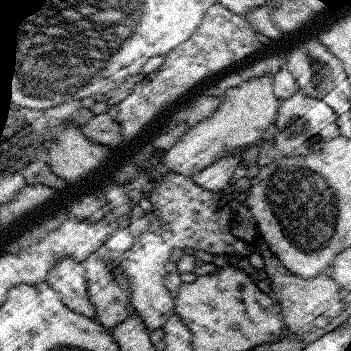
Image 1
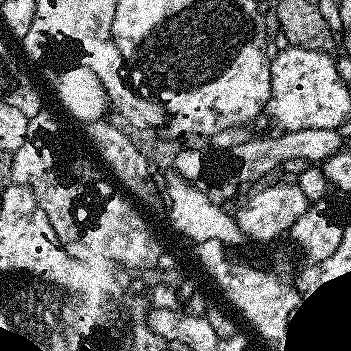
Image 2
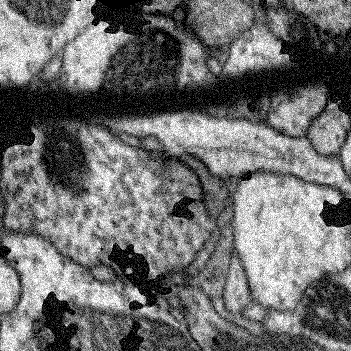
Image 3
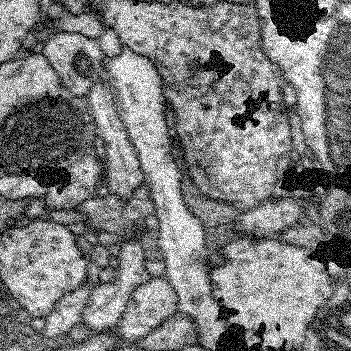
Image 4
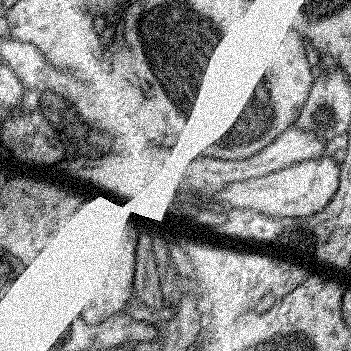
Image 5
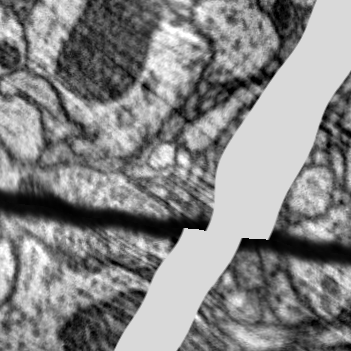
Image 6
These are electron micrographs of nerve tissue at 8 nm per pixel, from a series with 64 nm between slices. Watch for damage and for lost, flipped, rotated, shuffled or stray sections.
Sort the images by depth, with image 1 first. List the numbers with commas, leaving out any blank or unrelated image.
1, 4, 3, 5, 2, 6

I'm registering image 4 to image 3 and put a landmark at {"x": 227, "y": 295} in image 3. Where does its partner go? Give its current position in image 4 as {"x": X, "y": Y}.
{"x": 306, "y": 226}

